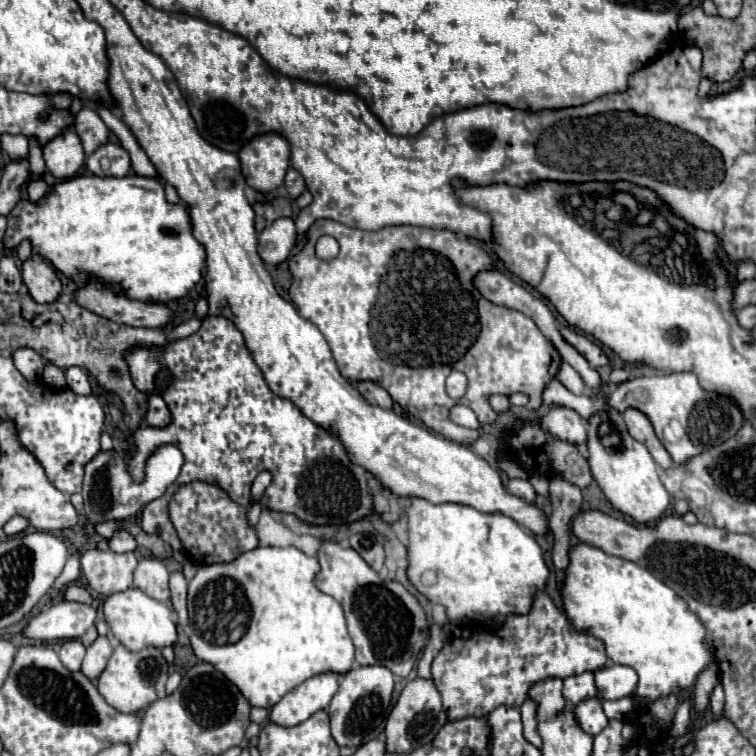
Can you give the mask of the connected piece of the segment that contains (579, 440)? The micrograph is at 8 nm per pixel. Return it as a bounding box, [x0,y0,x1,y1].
[544,407,586,445]

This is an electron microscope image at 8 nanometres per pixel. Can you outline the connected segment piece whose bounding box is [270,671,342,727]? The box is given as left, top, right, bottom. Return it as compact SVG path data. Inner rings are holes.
M326 671L320 675L314 675L306 679L302 685L288 691L270 711L270 721L292 727L296 723L302 723L310 715L314 715L320 709L326 709L330 705L330 699L338 691L340 673Z

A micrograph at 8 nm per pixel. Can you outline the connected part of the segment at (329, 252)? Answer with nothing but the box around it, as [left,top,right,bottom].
[315,235,339,260]

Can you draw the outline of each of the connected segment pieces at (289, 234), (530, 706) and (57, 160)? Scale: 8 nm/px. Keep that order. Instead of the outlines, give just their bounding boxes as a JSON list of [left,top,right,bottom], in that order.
[[258,217,296,265],[520,699,542,747],[42,131,84,179]]

